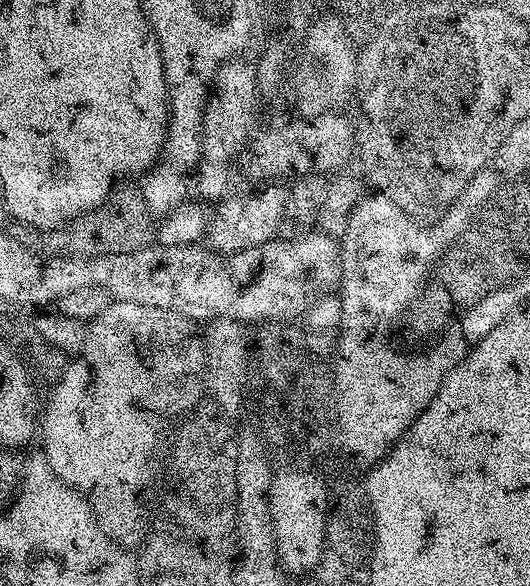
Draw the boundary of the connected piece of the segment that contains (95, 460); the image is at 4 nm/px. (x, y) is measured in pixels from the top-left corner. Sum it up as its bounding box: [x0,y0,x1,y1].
[41,302,207,550]

